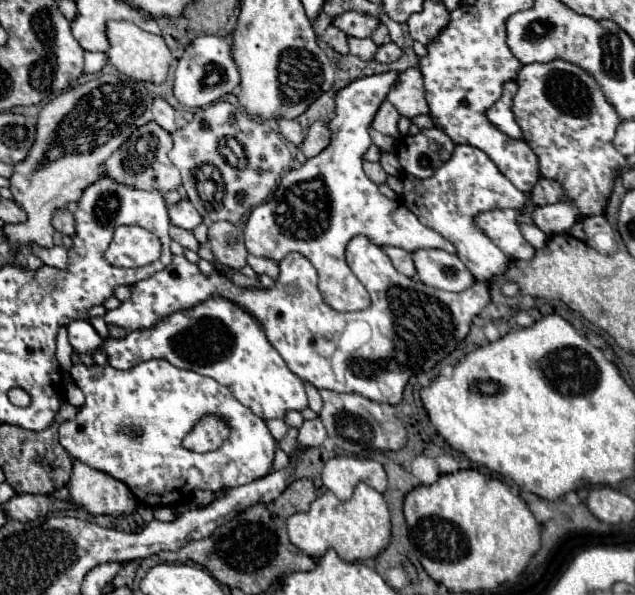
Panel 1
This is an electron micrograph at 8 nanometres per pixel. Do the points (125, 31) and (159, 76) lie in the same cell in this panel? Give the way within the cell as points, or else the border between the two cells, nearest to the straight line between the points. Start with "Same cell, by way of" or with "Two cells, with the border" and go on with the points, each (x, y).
Same cell, by way of (144, 55)

